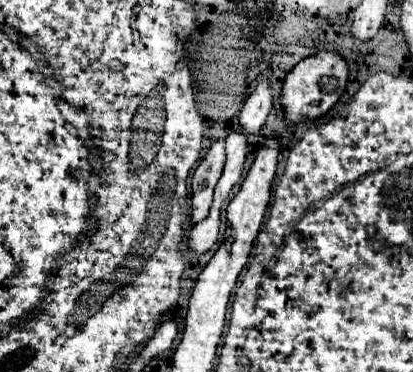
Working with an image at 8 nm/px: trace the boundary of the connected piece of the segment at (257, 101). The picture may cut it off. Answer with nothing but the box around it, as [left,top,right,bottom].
[239,80,273,134]

